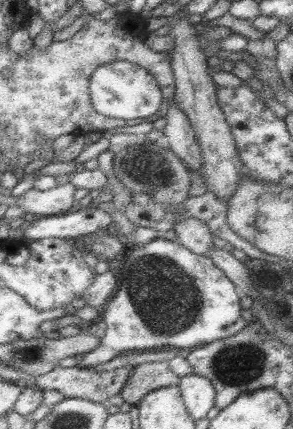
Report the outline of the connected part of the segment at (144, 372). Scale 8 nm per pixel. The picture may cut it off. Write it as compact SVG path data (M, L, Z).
M139 359L125 384L120 391L121 399L125 403L135 405L142 397L154 389L179 385L180 377L173 373L168 361L148 361Z

